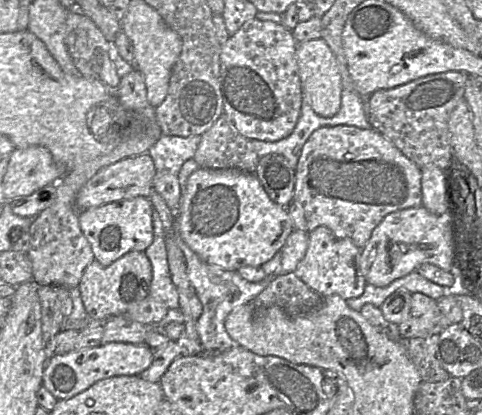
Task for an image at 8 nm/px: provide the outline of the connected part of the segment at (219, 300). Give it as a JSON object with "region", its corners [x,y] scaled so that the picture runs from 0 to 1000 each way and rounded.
{"region":[[[369,573],[369,586],[386,624],[392,677],[419,733],[419,754],[407,771],[405,786],[423,848],[448,851],[494,836],[496,829],[469,798],[469,764],[492,737],[521,730],[558,687],[571,663],[554,663],[537,680],[519,680],[500,670],[492,653],[467,651],[421,629],[376,573]]]}

